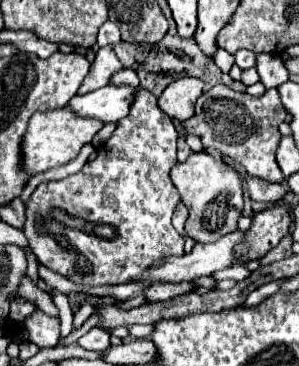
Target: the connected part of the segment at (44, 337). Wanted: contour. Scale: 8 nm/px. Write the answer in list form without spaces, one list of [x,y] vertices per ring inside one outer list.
[[[38,310],[32,318],[24,322],[30,330],[30,342],[38,348],[56,348],[60,338],[60,318],[50,318]]]

